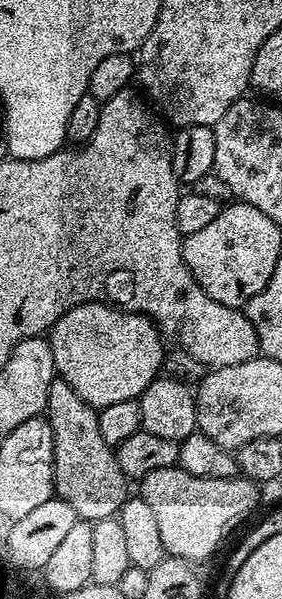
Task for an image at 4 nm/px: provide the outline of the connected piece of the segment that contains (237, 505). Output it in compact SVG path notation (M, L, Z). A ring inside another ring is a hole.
M179 466L154 470L139 481L138 492L153 510L162 533L162 546L169 557L197 562L208 560L220 548L220 543L232 532L232 527L247 512L256 508L261 489L256 481L239 474L230 478L194 478Z

